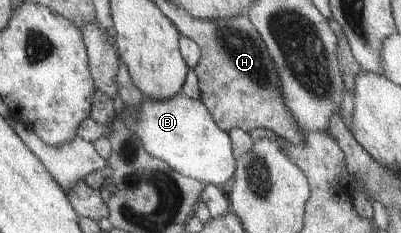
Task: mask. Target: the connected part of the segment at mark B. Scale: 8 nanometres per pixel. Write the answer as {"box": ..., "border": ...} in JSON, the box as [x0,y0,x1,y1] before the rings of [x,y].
{"box":[120,93,237,187],"border":[[[183,93],[162,102],[147,98],[140,108],[124,109],[120,116],[130,128],[130,132],[134,132],[138,139],[144,142],[144,148],[151,156],[164,160],[182,176],[216,187],[226,184],[232,176],[235,177],[237,159],[231,136],[219,127],[201,99],[194,100]]]}

